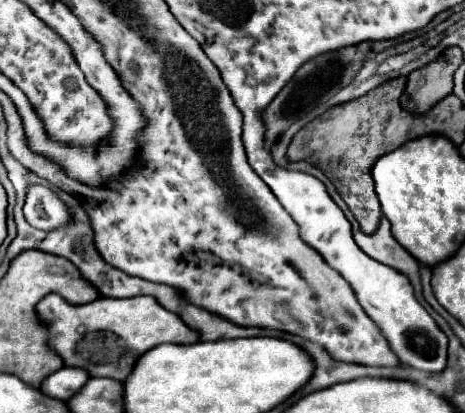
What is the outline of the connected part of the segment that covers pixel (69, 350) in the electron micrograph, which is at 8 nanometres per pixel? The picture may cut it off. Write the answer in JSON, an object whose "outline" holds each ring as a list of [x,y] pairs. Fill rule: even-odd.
{"outline":[[[47,294],[37,306],[35,306],[37,314],[41,316],[39,322],[43,322],[49,330],[49,340],[47,344],[53,348],[53,352],[57,352],[57,356],[63,360],[63,366],[69,368],[83,368],[87,370],[87,374],[91,378],[113,378],[113,380],[125,380],[135,364],[135,360],[145,354],[147,350],[171,342],[171,344],[195,344],[199,340],[199,334],[191,328],[187,328],[187,324],[183,324],[183,320],[179,320],[179,316],[175,316],[173,312],[167,312],[161,304],[157,304],[157,300],[153,300],[151,296],[135,296],[135,298],[125,298],[125,300],[113,300],[113,298],[97,298],[89,304],[69,304],[65,302],[61,296],[57,294]]]}

